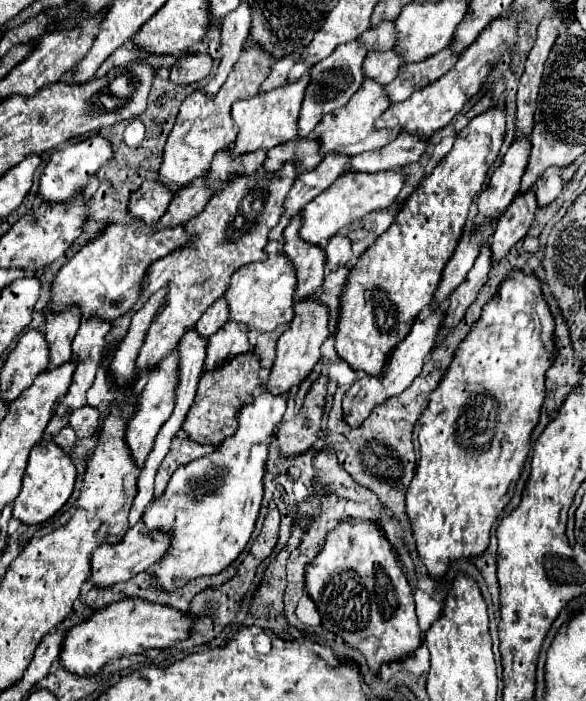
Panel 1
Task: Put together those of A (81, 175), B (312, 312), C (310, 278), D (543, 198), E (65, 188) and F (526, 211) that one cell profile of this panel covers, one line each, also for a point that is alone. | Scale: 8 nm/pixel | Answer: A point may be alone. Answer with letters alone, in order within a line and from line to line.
A E
B
C
D
F

